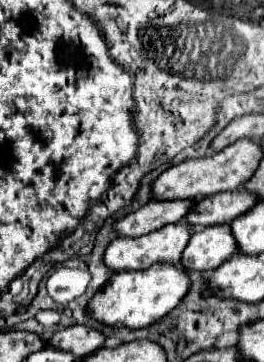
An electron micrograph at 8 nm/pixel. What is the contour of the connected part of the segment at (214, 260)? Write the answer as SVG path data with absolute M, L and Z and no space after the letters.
M230 225L204 227L202 231L192 233L190 243L186 245L180 263L186 269L210 271L222 265L228 257L236 253L236 239L232 237Z

